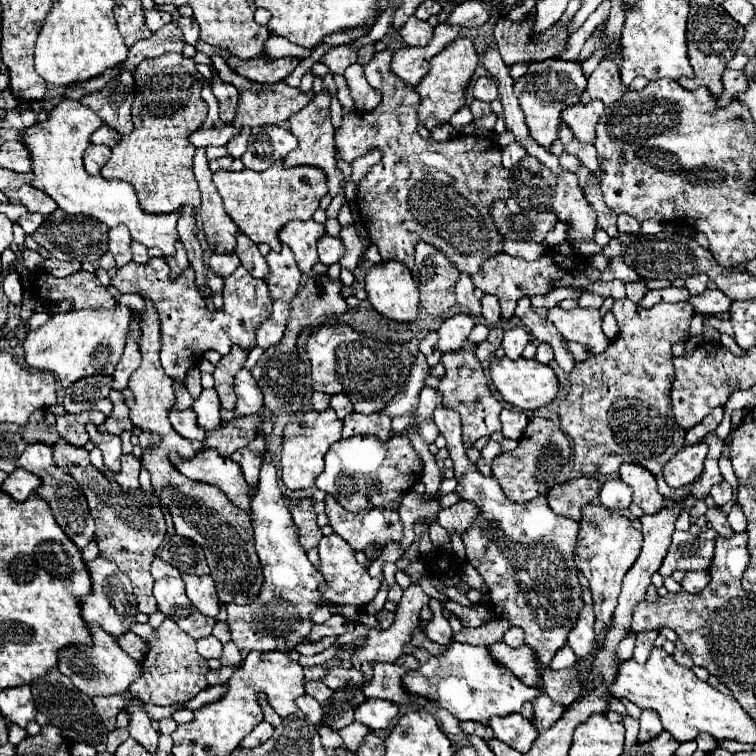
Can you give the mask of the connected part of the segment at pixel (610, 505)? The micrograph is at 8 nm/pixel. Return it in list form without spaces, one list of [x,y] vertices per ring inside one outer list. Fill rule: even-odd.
[[[615,479],[615,481],[607,481],[599,493],[599,501],[603,507],[607,509],[627,509],[631,505],[631,489]]]

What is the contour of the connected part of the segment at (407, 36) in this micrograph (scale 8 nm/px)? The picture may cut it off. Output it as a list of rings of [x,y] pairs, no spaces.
[[[409,17],[407,23],[401,27],[401,37],[407,45],[425,47],[433,39],[433,27],[427,21],[421,21],[417,17]]]

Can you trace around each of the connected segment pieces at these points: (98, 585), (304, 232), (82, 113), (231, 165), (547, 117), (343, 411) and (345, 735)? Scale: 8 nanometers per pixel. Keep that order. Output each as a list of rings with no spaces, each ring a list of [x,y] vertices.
[[[101,557],[89,561],[87,569],[93,577],[93,591],[91,591],[91,595],[83,597],[83,619],[85,619],[85,623],[93,623],[93,625],[101,627],[113,639],[123,637],[131,629],[131,625],[137,623],[135,617],[139,613],[129,579],[115,567],[115,563],[101,561]]]
[[[291,221],[279,231],[281,243],[289,245],[295,253],[295,259],[299,263],[299,269],[303,273],[309,273],[311,267],[319,261],[317,259],[317,241],[327,235],[325,225],[317,221]]]
[[[63,99],[49,115],[47,121],[37,123],[23,131],[23,143],[31,151],[33,159],[33,185],[45,191],[57,207],[69,215],[93,217],[107,227],[127,225],[133,241],[145,247],[159,247],[165,257],[175,255],[175,243],[179,243],[177,221],[183,209],[173,213],[145,213],[137,201],[135,189],[125,181],[107,181],[103,177],[91,177],[83,167],[83,151],[91,145],[91,135],[103,125],[101,117],[79,101]]]
[[[221,157],[221,159],[215,159],[209,163],[209,167],[213,171],[221,171],[221,169],[227,169],[227,171],[241,171],[245,169],[241,159],[233,159],[233,157]]]
[[[547,59],[547,61],[535,61],[529,65],[527,73],[515,81],[515,95],[519,99],[519,105],[525,113],[525,123],[531,131],[531,137],[547,151],[551,151],[551,145],[559,139],[561,129],[561,111],[569,105],[581,103],[581,95],[587,87],[587,77],[583,75],[581,63],[577,61],[559,61],[559,59]]]
[[[335,395],[335,397],[331,397],[331,407],[335,409],[335,413],[337,413],[337,417],[343,421],[349,413],[353,413],[353,405],[351,405],[351,401],[347,401],[347,397],[343,397],[343,395]]]
[[[351,723],[351,725],[343,727],[343,729],[339,731],[339,735],[341,735],[341,739],[343,739],[345,749],[351,751],[351,753],[355,753],[357,747],[359,747],[359,743],[361,743],[361,739],[367,735],[367,731],[369,731],[369,729],[363,727],[363,725],[359,725],[359,723]]]

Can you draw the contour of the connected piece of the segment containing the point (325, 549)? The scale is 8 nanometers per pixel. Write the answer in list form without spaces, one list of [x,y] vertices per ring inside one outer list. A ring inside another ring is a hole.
[[[331,533],[319,541],[319,557],[321,557],[321,573],[325,575],[327,583],[321,589],[323,599],[335,603],[335,605],[355,605],[355,607],[365,607],[367,603],[373,601],[377,595],[377,589],[381,587],[379,579],[373,579],[363,565],[357,563],[353,549],[337,535]]]

